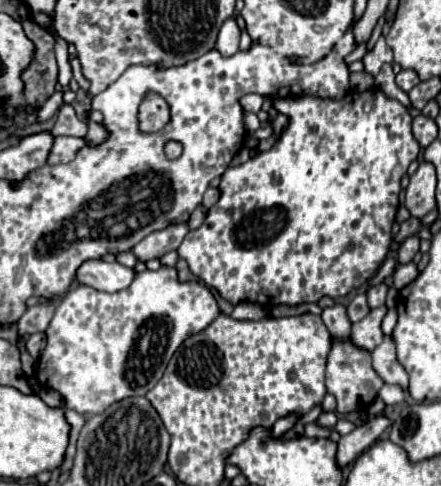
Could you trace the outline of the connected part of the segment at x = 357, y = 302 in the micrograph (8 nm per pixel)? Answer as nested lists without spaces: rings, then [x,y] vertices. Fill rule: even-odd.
[[[356,294],[352,300],[350,300],[350,304],[348,304],[348,318],[352,320],[352,322],[356,322],[356,320],[362,320],[368,312],[370,312],[370,306],[368,306],[368,302],[366,302],[366,294]]]

